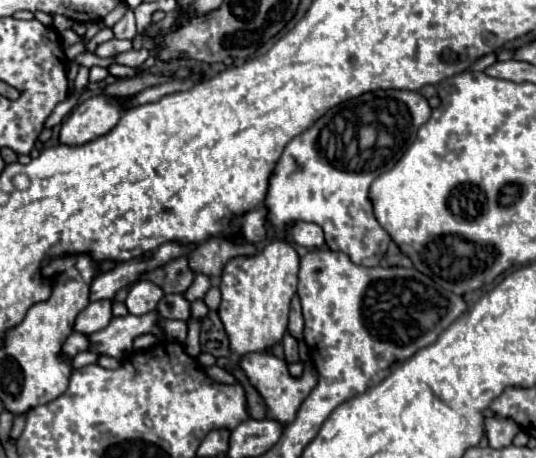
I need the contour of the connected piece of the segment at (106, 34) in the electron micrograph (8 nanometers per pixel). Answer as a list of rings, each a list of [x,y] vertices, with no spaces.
[[[104,27],[104,29],[100,29],[100,31],[94,35],[94,39],[92,39],[92,41],[88,41],[86,49],[88,49],[88,51],[94,51],[94,49],[96,49],[100,43],[104,43],[104,41],[110,41],[110,39],[114,39],[114,33],[112,33],[112,29]]]

